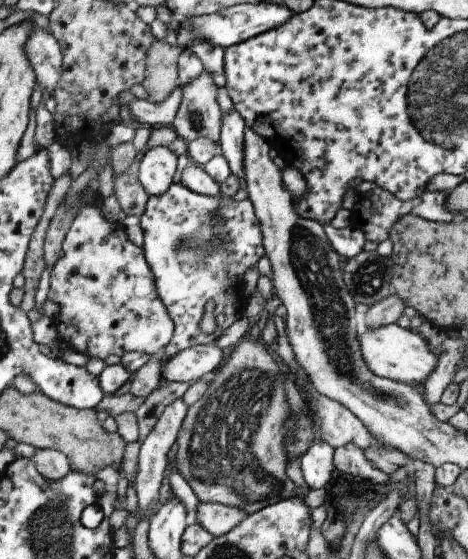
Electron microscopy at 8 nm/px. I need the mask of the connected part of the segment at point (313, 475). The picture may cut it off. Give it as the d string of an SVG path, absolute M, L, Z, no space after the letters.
M323 439L315 441L303 455L302 470L310 489L327 489L336 470L335 448Z

